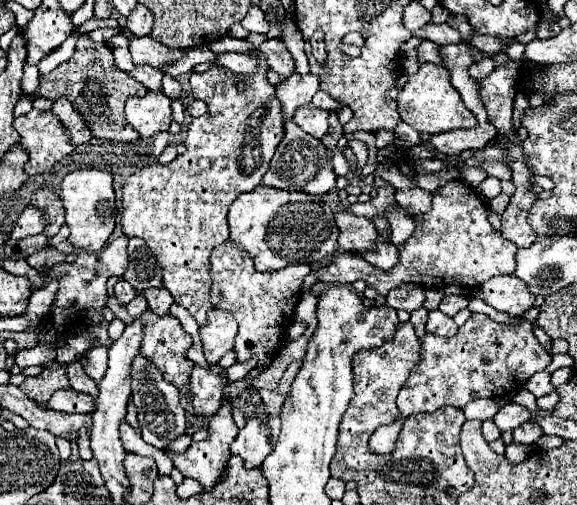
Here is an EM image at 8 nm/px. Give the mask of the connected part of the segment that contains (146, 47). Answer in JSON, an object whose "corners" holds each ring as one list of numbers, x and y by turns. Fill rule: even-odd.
{"corners":[[151,36,133,38,129,40,129,52,133,56,135,66,153,66,153,68,165,68,167,64,173,64,175,60,185,56,185,50,171,50]]}

